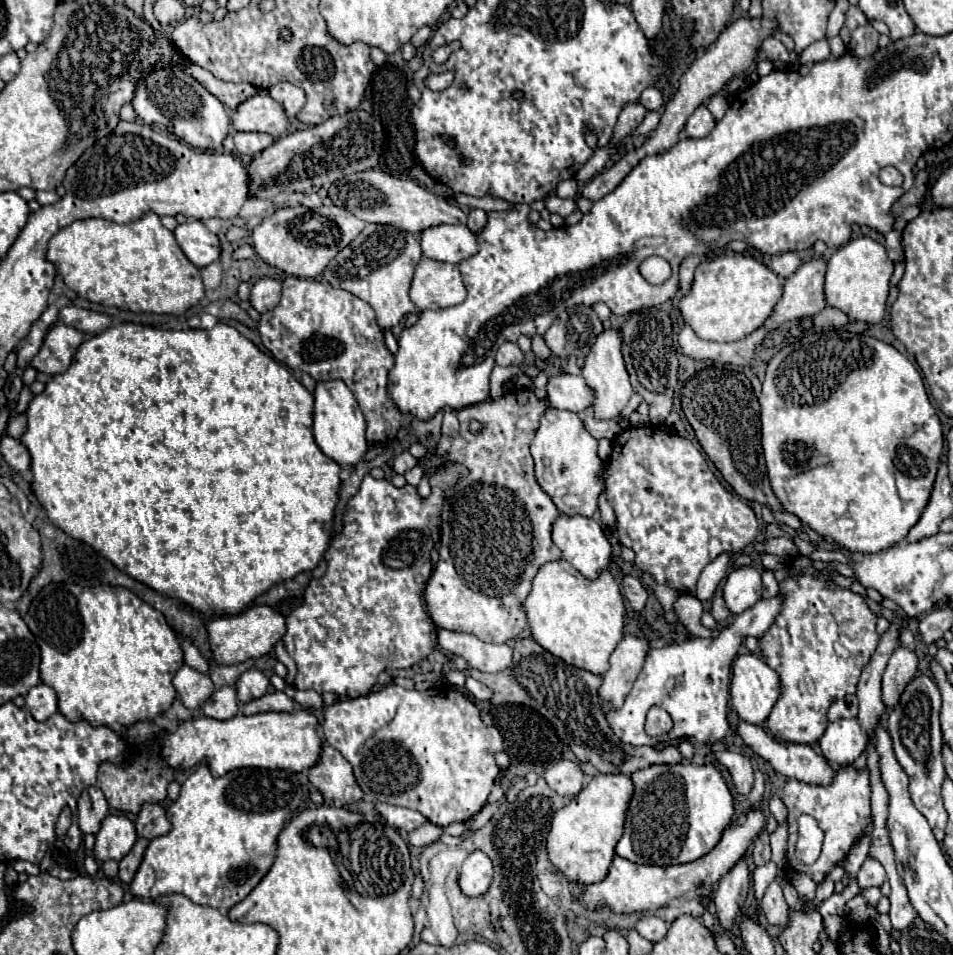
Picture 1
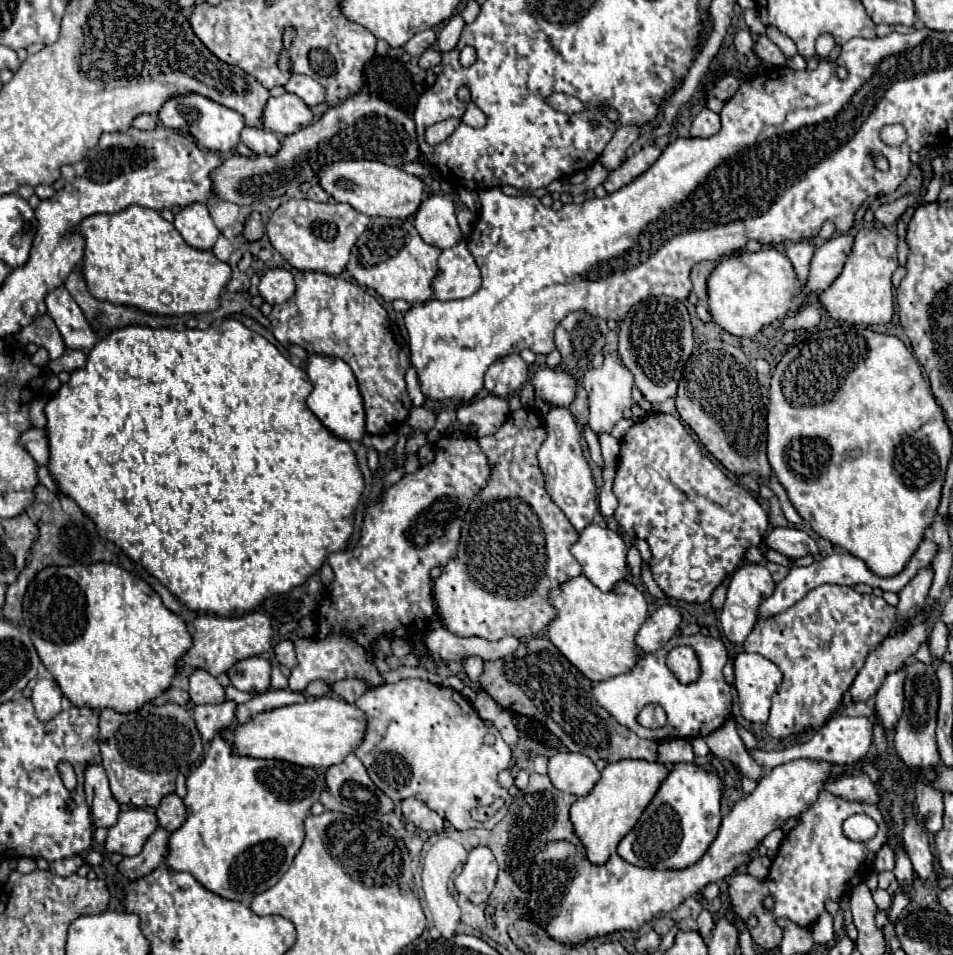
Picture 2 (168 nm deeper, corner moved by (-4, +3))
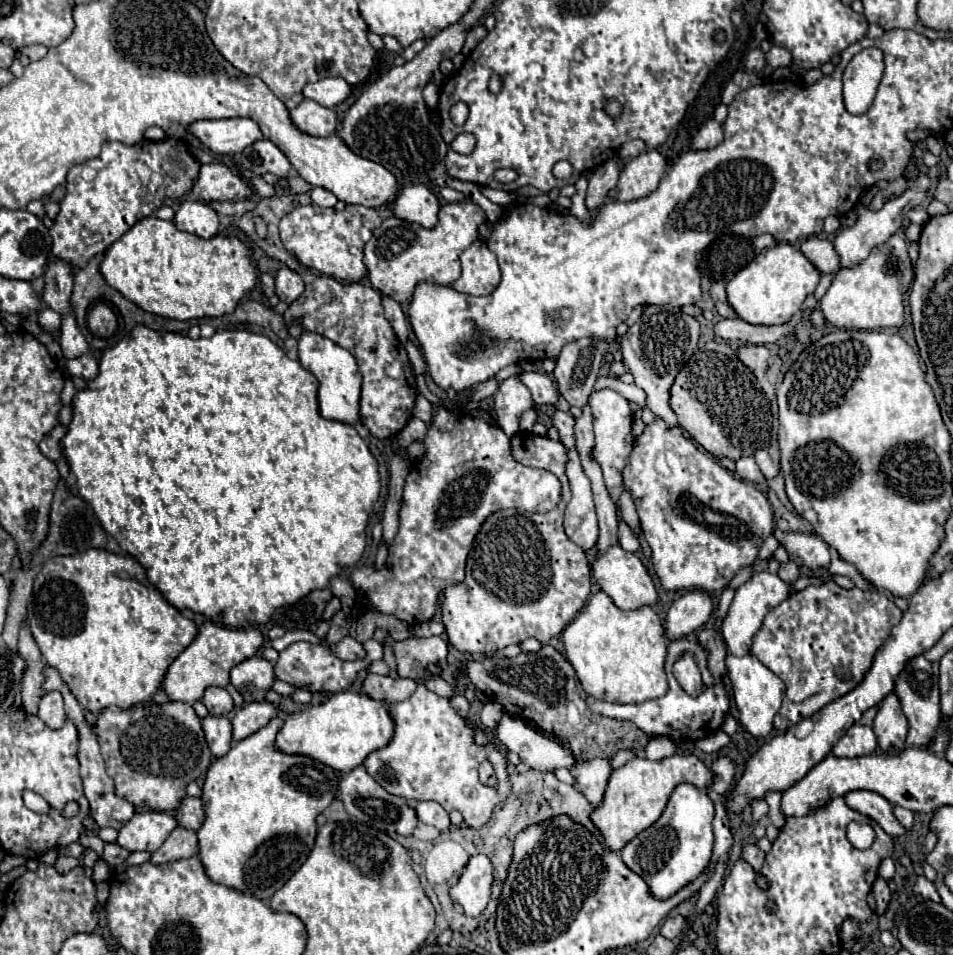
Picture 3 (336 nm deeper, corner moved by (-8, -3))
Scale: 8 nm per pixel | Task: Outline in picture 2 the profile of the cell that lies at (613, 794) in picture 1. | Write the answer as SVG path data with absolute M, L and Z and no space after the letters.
M621 760L617 764L607 764L595 788L587 796L573 802L569 818L577 838L587 850L587 860L591 864L601 866L609 860L611 854L615 854L617 844L635 826L665 776L667 768L663 764L649 764L645 760Z

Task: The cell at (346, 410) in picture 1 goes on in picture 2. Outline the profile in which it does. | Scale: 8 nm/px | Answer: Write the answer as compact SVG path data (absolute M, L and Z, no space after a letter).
M309 356L307 374L313 382L313 392L307 398L307 406L321 420L321 424L337 438L345 442L355 442L365 436L365 408L363 398L357 388L357 380L351 368L337 358L327 356Z

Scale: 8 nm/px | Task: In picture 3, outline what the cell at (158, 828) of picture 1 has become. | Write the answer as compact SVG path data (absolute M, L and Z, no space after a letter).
M185 798L181 808L177 810L177 822L189 830L199 830L205 820L205 810L201 798Z

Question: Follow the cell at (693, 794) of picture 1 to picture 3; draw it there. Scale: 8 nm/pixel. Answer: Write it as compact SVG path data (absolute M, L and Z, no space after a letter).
M679 784L661 818L621 850L623 862L647 882L651 896L667 900L699 878L699 874L709 866L713 850L713 816L713 802L705 790L699 790L693 784Z

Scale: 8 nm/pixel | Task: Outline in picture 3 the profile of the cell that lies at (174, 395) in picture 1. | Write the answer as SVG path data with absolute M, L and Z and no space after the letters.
M137 326L131 338L121 340L103 354L99 376L87 382L85 390L77 392L73 400L73 420L61 442L63 454L77 478L77 490L81 498L91 504L101 526L121 542L127 554L133 554L141 566L147 568L147 580L177 610L189 608L231 628L261 626L269 622L279 606L293 604L313 590L327 588L333 576L339 576L343 568L361 560L367 544L365 528L381 490L377 460L351 424L325 420L319 414L317 386L319 382L309 370L297 360L287 358L287 354L263 334L217 330L211 338L191 340L175 332L153 332L147 326Z

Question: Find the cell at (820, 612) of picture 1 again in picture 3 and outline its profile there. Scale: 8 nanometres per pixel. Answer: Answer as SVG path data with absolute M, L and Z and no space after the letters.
M835 582L807 586L773 608L765 616L761 630L753 636L751 654L787 686L783 706L773 722L775 728L785 732L851 692L869 672L875 652L889 638L891 628L901 622L901 616L893 596L875 588L847 590Z

